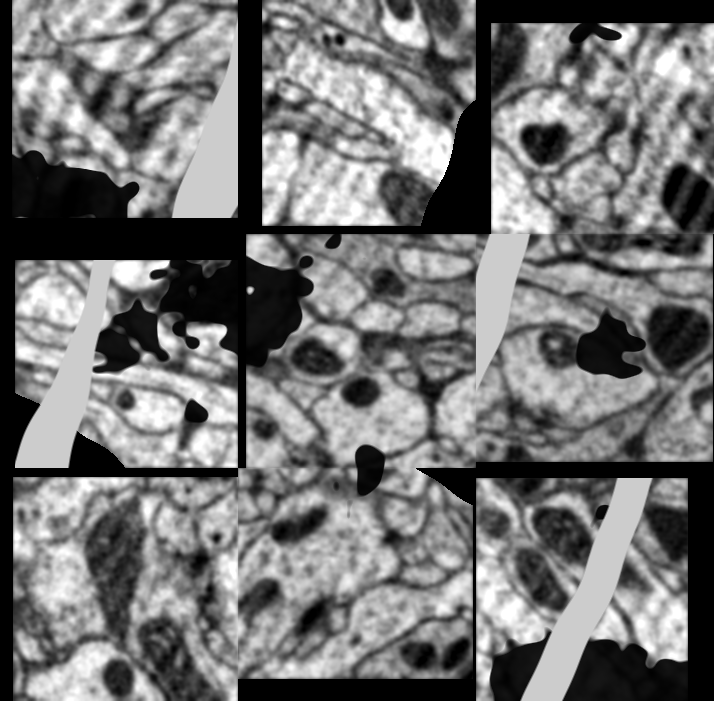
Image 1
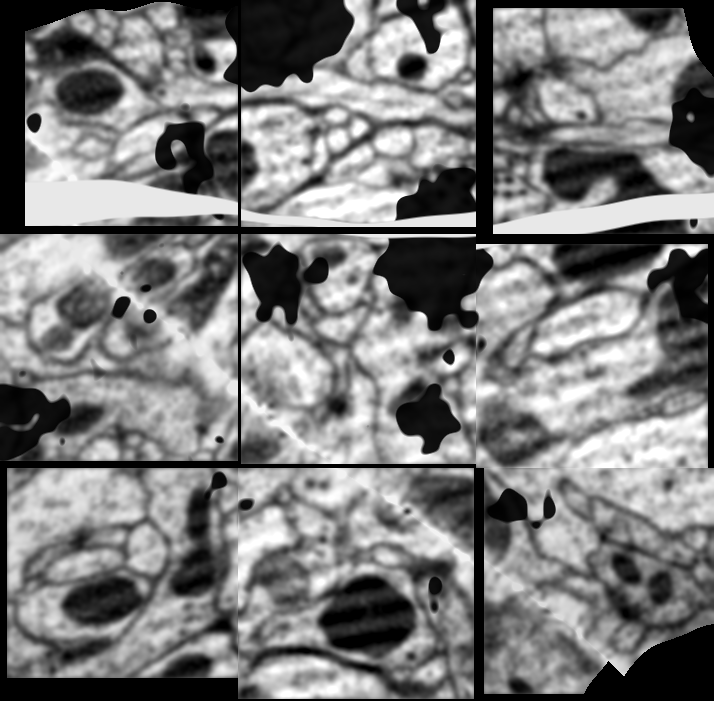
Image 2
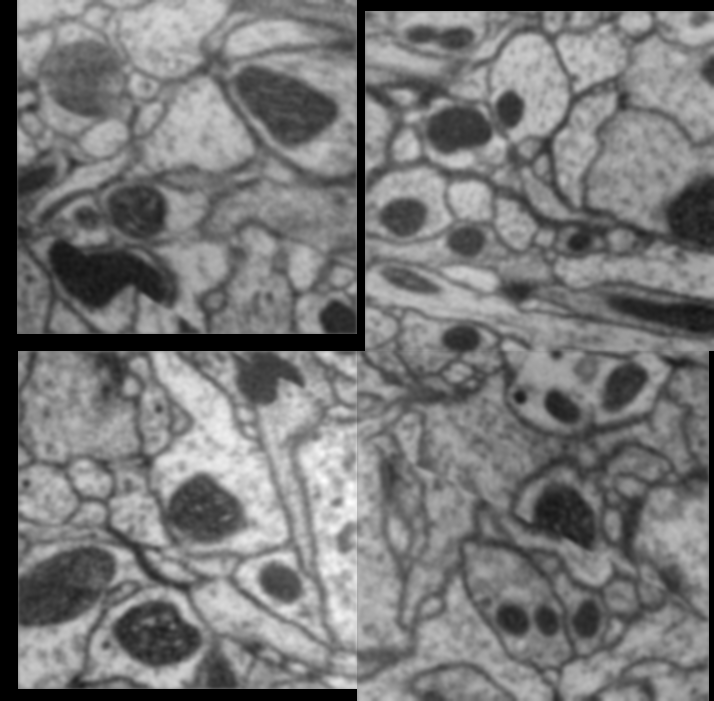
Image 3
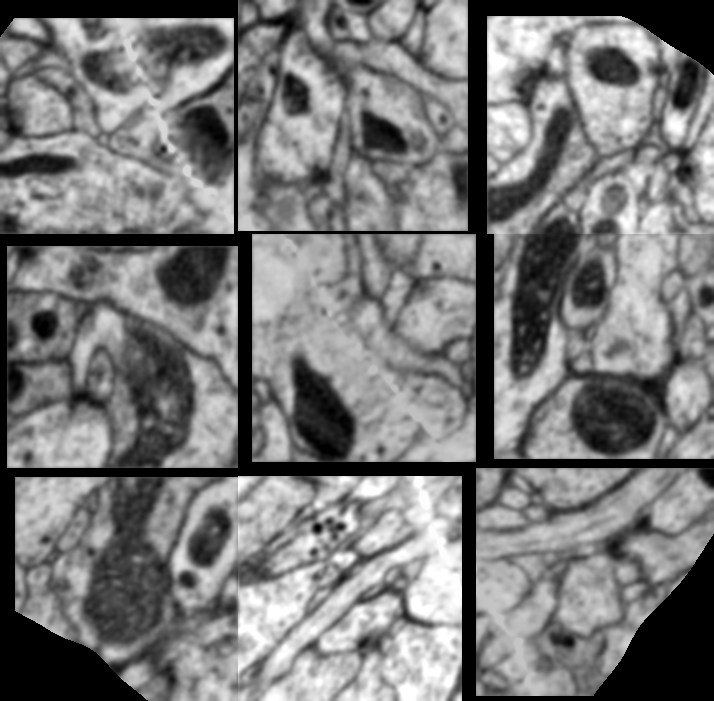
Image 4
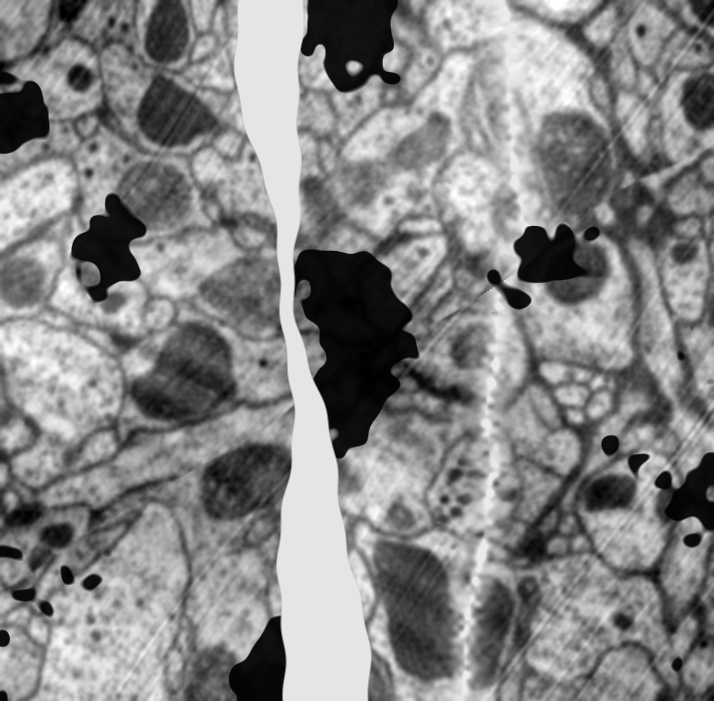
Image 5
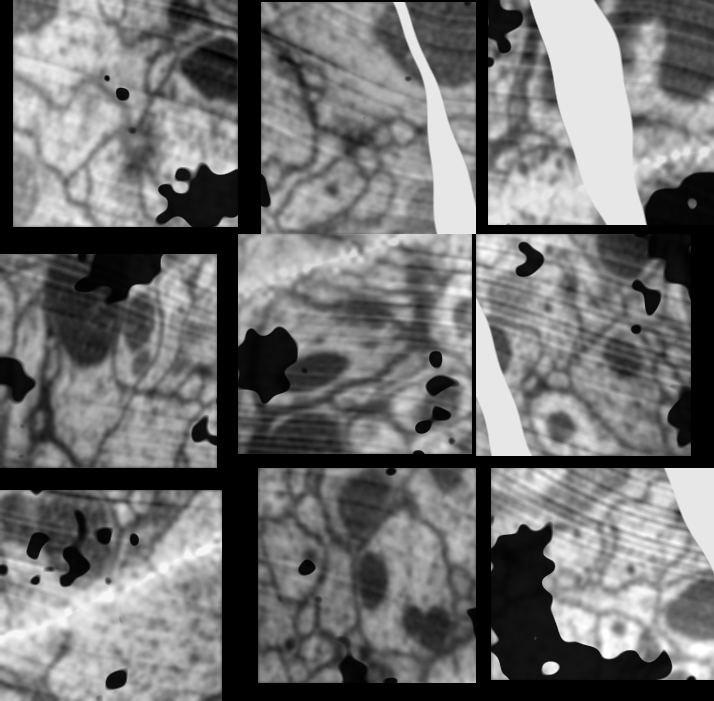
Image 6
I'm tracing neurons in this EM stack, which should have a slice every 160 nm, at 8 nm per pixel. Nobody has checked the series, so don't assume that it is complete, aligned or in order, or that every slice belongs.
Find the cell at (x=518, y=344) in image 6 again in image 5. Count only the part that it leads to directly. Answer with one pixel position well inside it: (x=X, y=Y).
(x=162, y=111)

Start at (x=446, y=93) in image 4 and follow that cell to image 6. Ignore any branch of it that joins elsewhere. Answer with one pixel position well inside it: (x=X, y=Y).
(x=145, y=446)

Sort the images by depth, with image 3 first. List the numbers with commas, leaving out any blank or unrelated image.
3, 1, 4, 2, 5, 6

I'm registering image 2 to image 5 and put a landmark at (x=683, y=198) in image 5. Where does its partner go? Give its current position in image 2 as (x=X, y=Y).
(x=155, y=75)

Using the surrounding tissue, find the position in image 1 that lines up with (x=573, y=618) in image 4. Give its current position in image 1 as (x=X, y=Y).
(x=280, y=459)

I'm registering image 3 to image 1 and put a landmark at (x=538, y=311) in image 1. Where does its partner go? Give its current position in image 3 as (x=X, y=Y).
(x=152, y=519)

